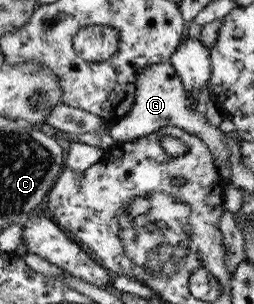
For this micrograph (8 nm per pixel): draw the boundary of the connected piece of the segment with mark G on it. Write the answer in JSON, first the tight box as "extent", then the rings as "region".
{"extent":[109,63,232,179],"region":[[[156,63],[144,67],[141,73],[135,77],[136,90],[134,90],[134,104],[128,110],[128,114],[119,122],[111,124],[109,135],[117,143],[138,140],[139,138],[151,135],[162,127],[179,127],[196,135],[207,144],[212,154],[214,163],[218,167],[219,174],[225,179],[230,179],[232,171],[230,167],[228,145],[225,141],[223,131],[212,125],[205,116],[203,108],[190,105],[186,99],[186,89],[182,85],[177,72],[170,63]]]}

